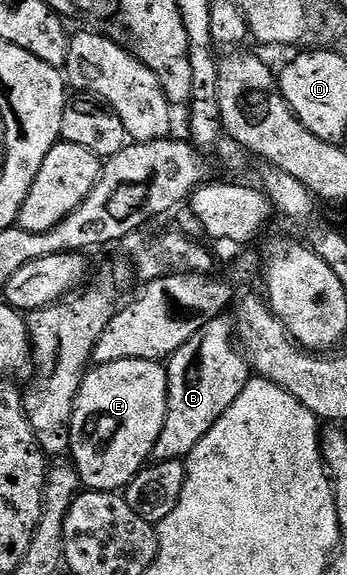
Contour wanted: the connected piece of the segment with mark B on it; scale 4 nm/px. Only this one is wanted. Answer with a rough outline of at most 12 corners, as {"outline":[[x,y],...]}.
{"outline":[[227,316],[166,359],[151,458],[186,460],[241,396],[249,362]]}

